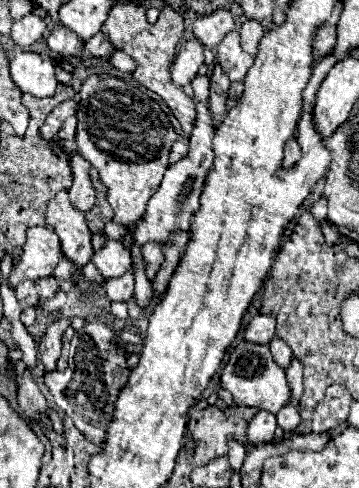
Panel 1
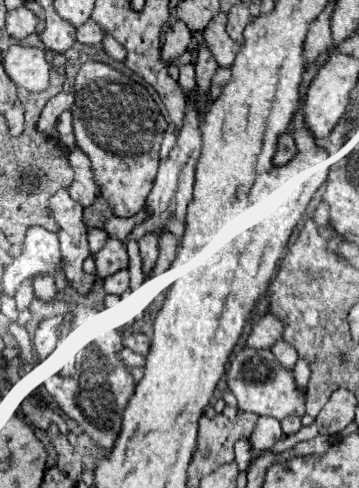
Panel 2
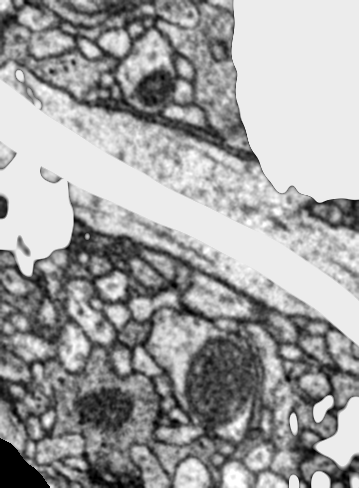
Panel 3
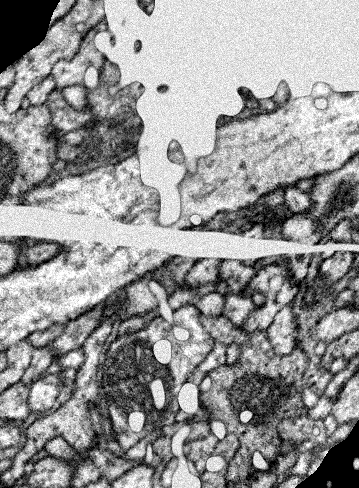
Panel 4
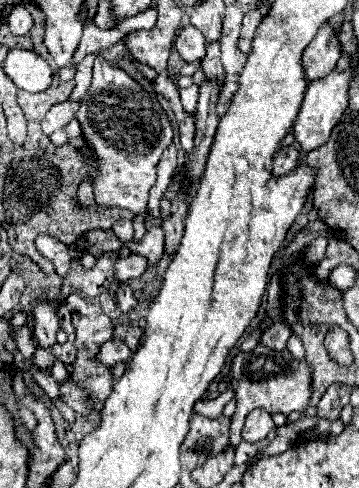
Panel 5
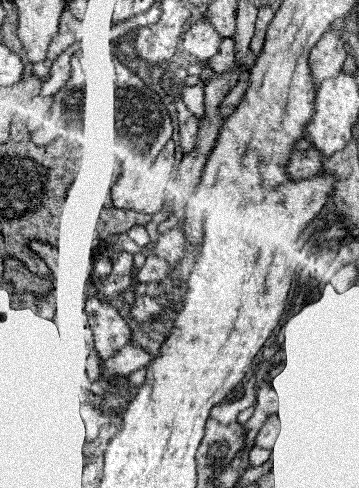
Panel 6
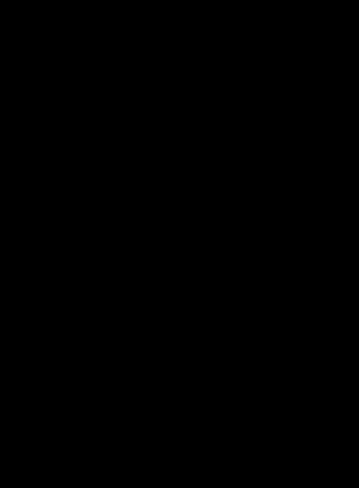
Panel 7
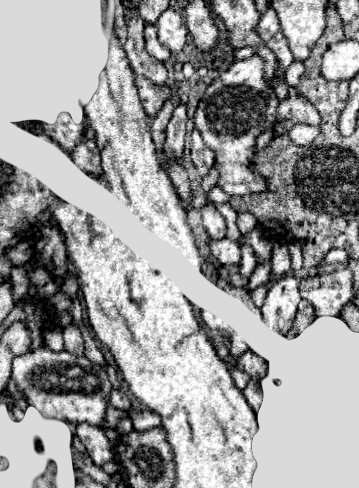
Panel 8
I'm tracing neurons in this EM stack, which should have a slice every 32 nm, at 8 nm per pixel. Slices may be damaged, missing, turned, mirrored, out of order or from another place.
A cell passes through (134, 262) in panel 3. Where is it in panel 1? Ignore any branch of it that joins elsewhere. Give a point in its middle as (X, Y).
(153, 254)

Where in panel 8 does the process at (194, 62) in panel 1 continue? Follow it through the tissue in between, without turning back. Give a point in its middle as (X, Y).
(170, 33)

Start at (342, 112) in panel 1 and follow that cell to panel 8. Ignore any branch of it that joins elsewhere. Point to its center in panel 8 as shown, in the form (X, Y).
(62, 120)

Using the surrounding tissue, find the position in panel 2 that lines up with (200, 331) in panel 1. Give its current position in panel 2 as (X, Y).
(202, 333)

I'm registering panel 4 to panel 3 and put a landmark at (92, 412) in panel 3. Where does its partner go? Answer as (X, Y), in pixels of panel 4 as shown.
(268, 398)

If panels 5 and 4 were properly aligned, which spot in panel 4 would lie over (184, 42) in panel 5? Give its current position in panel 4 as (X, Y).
(44, 404)

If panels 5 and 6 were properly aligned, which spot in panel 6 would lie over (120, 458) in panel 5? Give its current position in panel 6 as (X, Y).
(144, 464)

